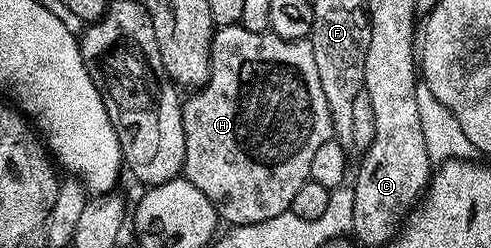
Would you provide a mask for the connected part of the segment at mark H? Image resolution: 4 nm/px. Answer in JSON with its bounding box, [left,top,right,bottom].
[181,24,333,227]

